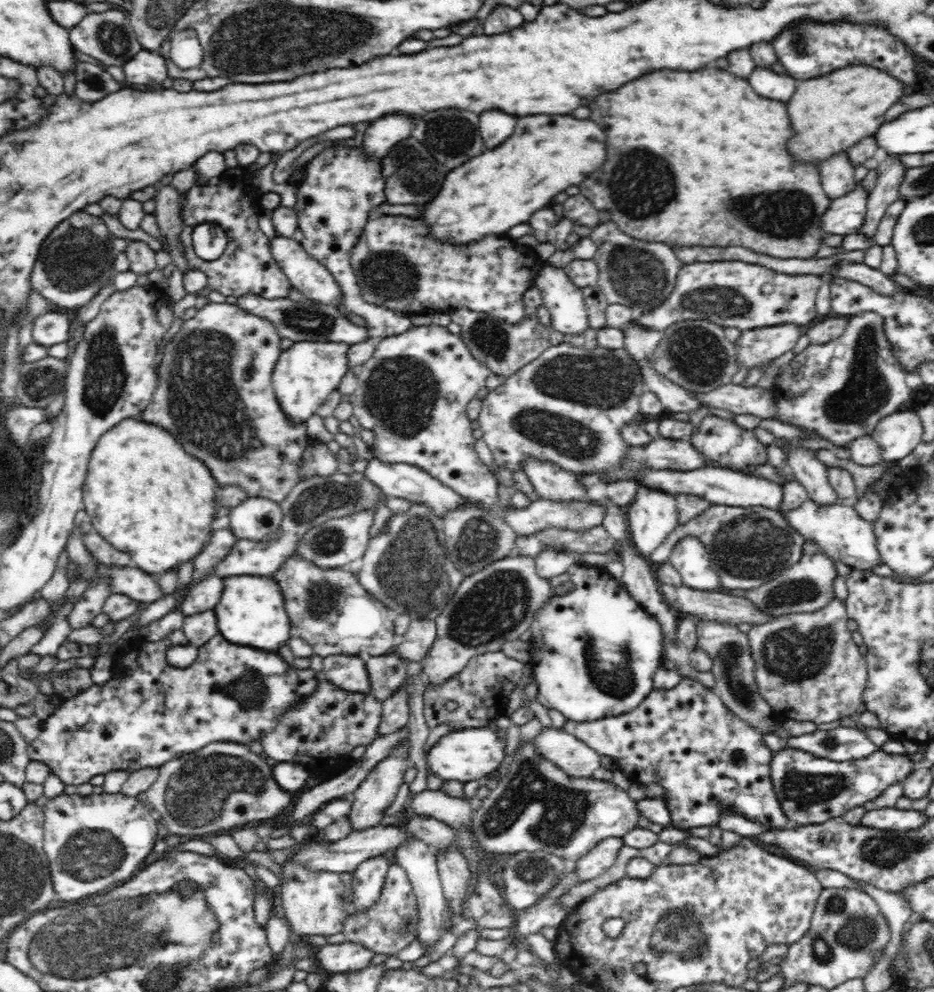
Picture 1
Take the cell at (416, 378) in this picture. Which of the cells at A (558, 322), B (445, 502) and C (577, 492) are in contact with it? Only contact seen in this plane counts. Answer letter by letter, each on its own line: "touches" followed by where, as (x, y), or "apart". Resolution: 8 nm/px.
A: apart
B: touches (425, 472)
C: touches (564, 502)

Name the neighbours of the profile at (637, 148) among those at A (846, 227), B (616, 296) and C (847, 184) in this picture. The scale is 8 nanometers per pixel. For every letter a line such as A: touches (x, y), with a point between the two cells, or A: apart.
A: touches (821, 214)
B: touches (637, 238)
C: touches (821, 184)

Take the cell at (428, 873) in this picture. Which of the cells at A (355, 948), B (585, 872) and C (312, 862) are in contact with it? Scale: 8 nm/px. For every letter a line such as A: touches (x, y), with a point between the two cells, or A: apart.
A: apart
B: apart
C: touches (406, 843)

